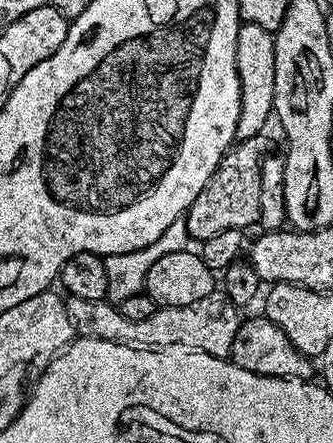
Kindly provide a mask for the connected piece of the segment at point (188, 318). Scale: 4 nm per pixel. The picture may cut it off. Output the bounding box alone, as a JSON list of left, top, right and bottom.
[66,291,243,358]

